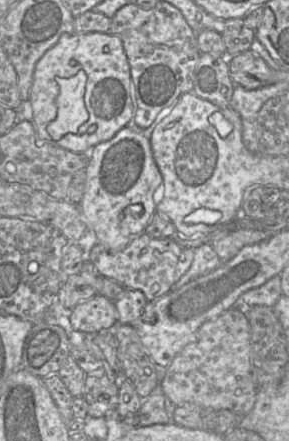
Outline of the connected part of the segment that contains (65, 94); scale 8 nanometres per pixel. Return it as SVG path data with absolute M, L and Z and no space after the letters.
M80 70L71 78L56 77L55 80L60 89L56 98L57 116L48 124L47 131L57 141L67 133L75 134L89 114L84 101L86 72Z

